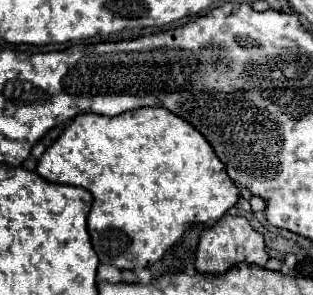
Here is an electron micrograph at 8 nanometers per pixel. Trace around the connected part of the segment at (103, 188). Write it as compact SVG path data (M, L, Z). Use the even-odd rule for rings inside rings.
M142 107L114 117L82 113L70 123L60 139L46 149L38 161L36 173L50 183L76 185L92 193L87 229L94 251L100 257L100 263L110 263L118 269L130 271L160 261L166 249L182 237L188 225L216 223L240 197L238 187L224 171L224 163L216 157L204 135L164 107Z

